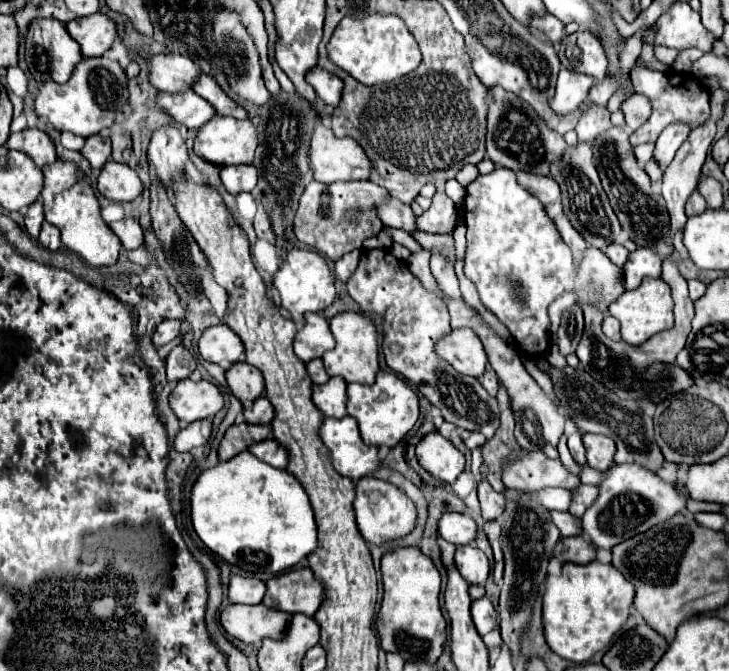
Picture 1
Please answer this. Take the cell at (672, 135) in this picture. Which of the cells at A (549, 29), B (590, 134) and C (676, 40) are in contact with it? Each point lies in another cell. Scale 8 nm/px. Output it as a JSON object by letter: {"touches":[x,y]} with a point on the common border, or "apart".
{"A":"apart","B":"apart","C":"apart"}

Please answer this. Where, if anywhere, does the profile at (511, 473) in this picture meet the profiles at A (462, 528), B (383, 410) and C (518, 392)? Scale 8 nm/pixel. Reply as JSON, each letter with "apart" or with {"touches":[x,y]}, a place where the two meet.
{"A":"apart","B":"apart","C":{"touches":[544,453]}}

